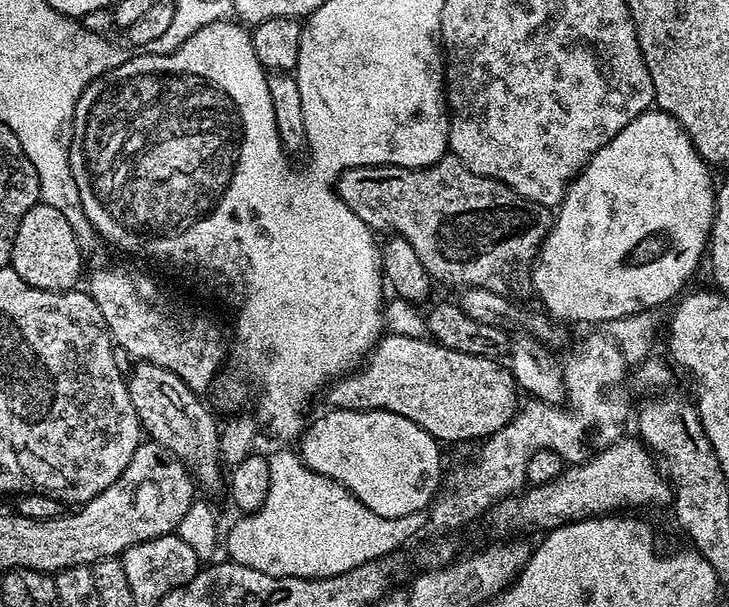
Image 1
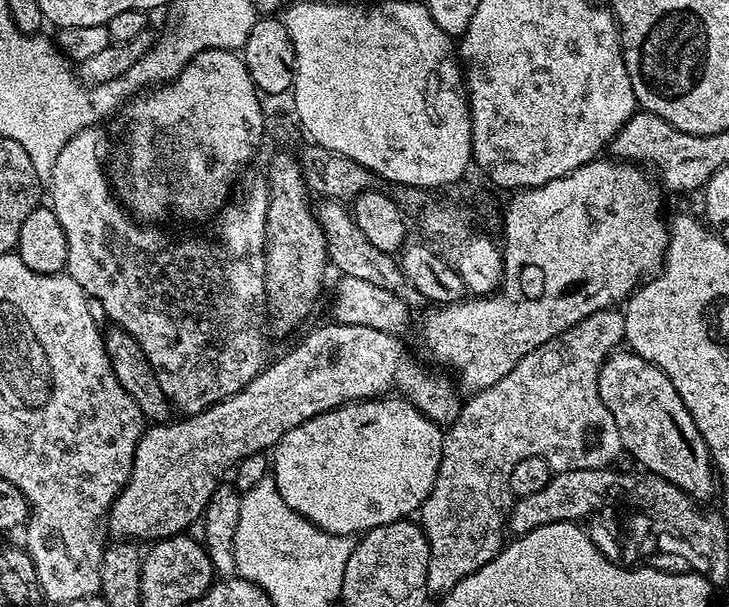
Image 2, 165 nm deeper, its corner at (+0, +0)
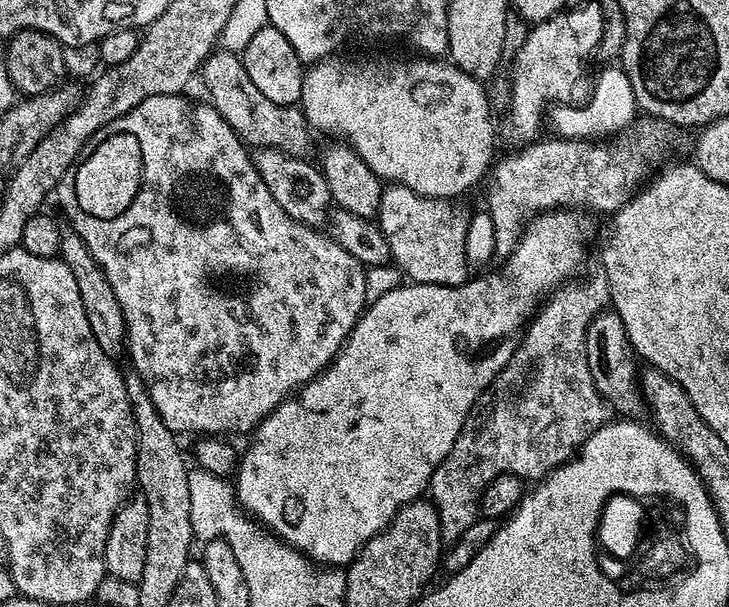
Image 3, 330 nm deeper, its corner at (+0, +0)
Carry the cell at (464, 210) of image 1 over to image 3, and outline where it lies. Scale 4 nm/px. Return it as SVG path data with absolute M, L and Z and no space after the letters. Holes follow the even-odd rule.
M223 50L213 51L212 55L204 61L202 65L202 76L204 72L204 88L208 91L207 99L213 108L218 110L220 117L235 130L237 136L244 141L245 145L257 148L276 148L279 152L285 152L291 156L309 155L308 151L312 148L312 136L308 119L304 117L303 111L295 104L279 104L278 102L270 102L270 98L266 98L258 90L258 86L254 86L254 82L250 82L250 74L246 74L243 59L235 52L225 52Z

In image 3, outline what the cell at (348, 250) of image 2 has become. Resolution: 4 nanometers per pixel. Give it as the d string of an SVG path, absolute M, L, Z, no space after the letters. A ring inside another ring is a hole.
M257 148L251 153L252 165L258 170L262 182L266 182L266 190L274 194L274 202L290 214L298 222L320 230L327 225L328 213L334 201L323 171L311 164L311 159L303 156L291 156L279 152L276 148Z

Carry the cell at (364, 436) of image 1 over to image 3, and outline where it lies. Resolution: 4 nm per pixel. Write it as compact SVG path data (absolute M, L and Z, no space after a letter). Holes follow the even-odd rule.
M576 210L541 212L533 216L521 234L516 249L503 261L504 269L501 272L480 276L477 280L469 279L463 284L457 284L455 288L447 288L445 284L408 282L371 301L365 307L360 320L332 363L319 376L312 377L299 391L281 402L265 420L256 425L251 433L252 441L249 442L248 449L243 449L240 467L237 468L234 477L236 498L240 507L249 516L263 524L269 532L275 532L285 544L299 548L317 565L347 566L351 564L364 543L388 527L404 505L421 499L425 495L426 489L432 483L434 470L446 458L446 454L450 454L466 418L472 412L472 407L475 406L481 394L496 381L496 375L510 362L514 350L520 345L522 329L529 323L533 313L539 309L542 298L551 296L557 288L575 277L572 275L579 270L580 263L584 260L584 224L580 221L580 216L581 213Z

